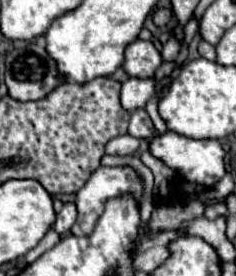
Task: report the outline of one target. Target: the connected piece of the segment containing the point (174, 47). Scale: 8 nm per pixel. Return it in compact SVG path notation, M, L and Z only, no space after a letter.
M171 37L171 39L163 45L163 51L161 51L163 61L175 61L177 55L179 55L179 49L181 49L181 45Z

